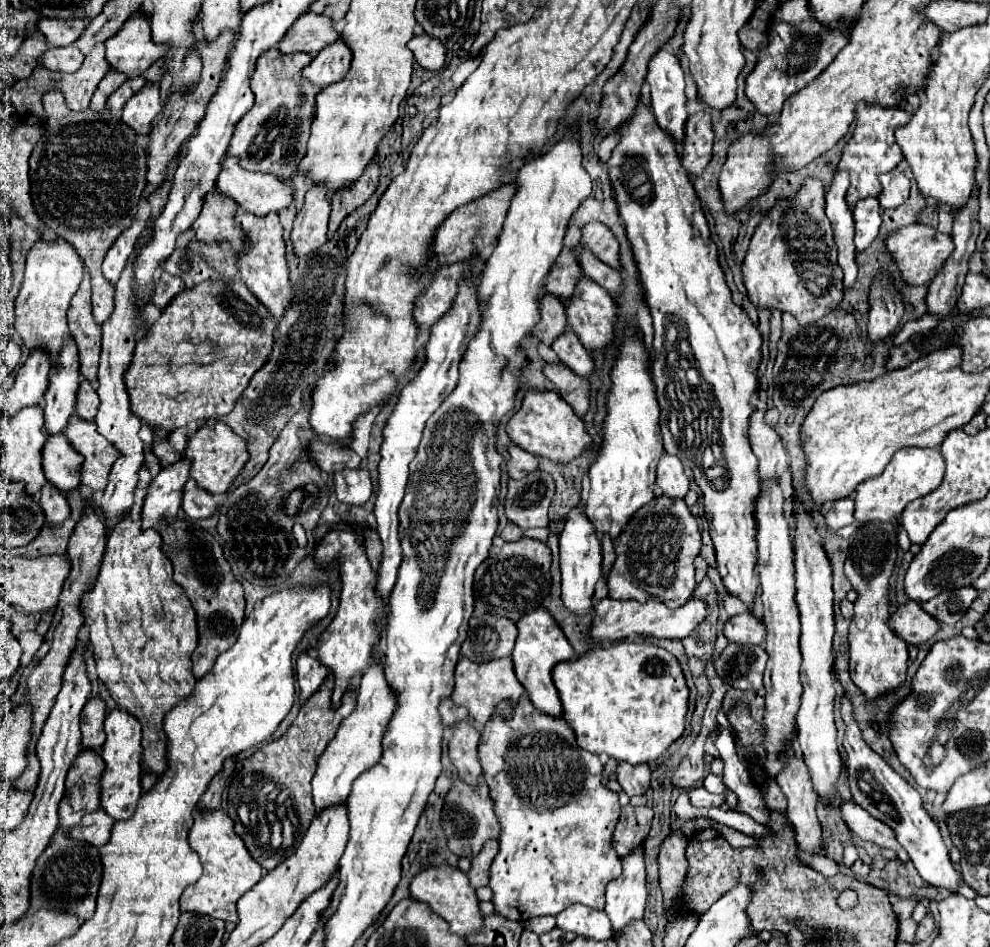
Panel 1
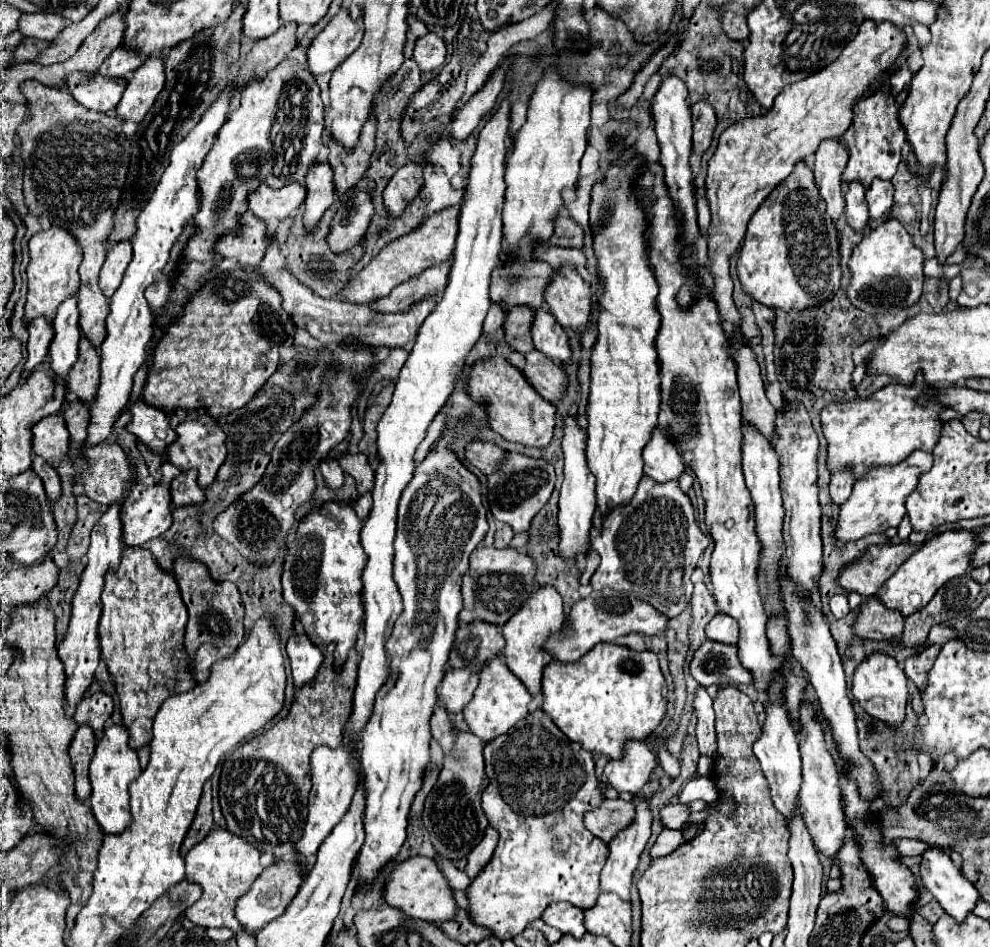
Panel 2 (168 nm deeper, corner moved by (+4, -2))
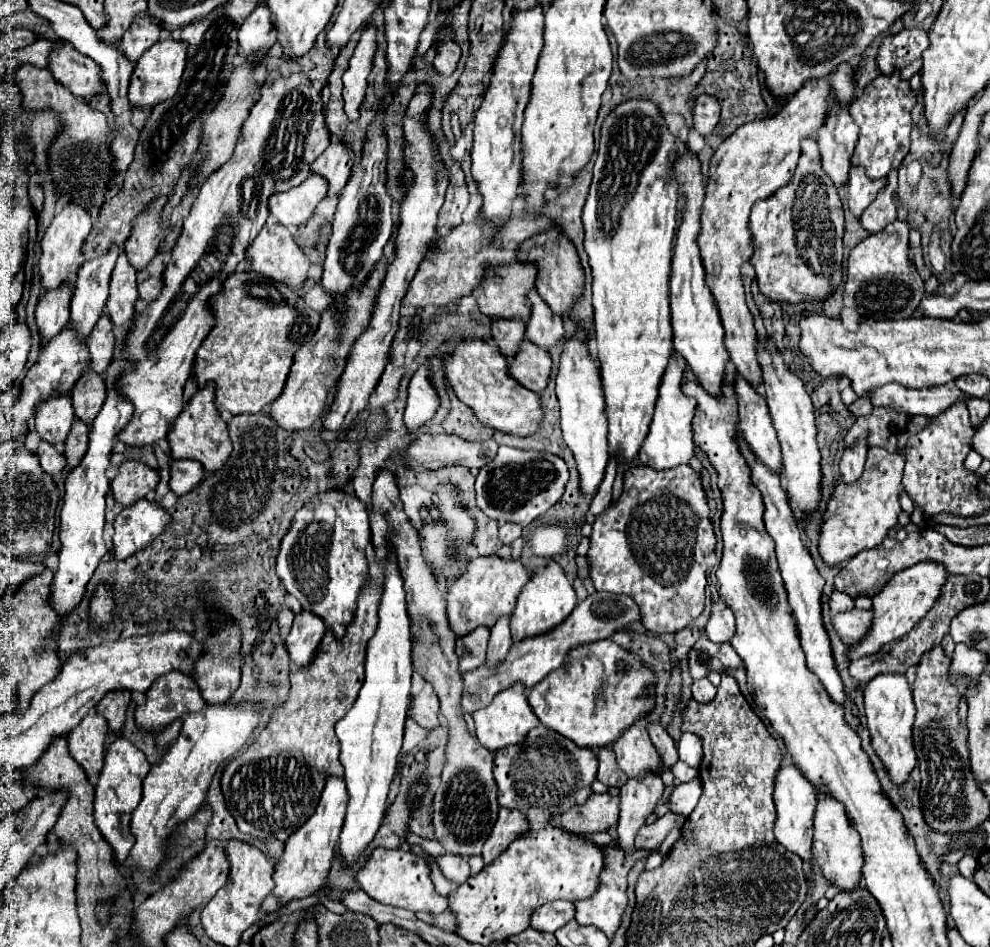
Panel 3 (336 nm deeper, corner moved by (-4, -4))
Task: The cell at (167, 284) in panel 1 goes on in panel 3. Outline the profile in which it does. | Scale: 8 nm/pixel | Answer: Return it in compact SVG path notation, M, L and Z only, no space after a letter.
M147 277L139 283L139 299L151 303L157 295L163 291L163 279L161 277Z

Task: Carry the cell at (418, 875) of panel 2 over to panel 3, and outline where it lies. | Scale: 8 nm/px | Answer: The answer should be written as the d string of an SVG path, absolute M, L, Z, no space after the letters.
M377 849L367 865L359 871L357 875L359 887L371 895L375 901L381 901L383 905L391 905L391 907L401 907L401 909L409 909L413 913L443 913L449 907L447 897L441 897L435 891L435 885L431 881L431 865L421 859L419 855L415 855L413 851L403 851L403 849L395 849L395 851L383 851Z

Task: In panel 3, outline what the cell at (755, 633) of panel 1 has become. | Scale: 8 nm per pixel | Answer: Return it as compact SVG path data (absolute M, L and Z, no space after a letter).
M723 609L723 611L713 611L707 627L707 637L715 643L725 643L731 641L735 635L735 617L731 609Z

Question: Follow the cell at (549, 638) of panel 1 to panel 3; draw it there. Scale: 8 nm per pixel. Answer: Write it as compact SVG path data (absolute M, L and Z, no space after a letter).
M549 563L543 573L531 577L531 581L525 585L525 591L521 591L521 595L519 595L517 607L511 615L513 643L519 643L523 639L537 637L537 635L543 635L543 633L555 629L569 617L569 613L575 609L575 605L577 605L575 591L569 583L569 579L565 577L563 569L557 563Z

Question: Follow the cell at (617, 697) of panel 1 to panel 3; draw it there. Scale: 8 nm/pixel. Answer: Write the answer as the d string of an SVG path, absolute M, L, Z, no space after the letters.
M605 639L575 647L565 667L549 673L529 691L529 703L545 727L559 731L559 735L565 735L579 747L609 747L625 729L655 709L655 699L651 699L655 683L651 667L639 661L635 653Z

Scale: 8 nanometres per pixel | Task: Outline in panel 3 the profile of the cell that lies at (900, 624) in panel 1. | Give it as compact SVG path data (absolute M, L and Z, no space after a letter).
M853 609L853 611L845 611L845 613L837 613L833 617L833 625L839 631L843 643L847 643L847 645L859 643L871 631L873 609L869 609L869 611Z

